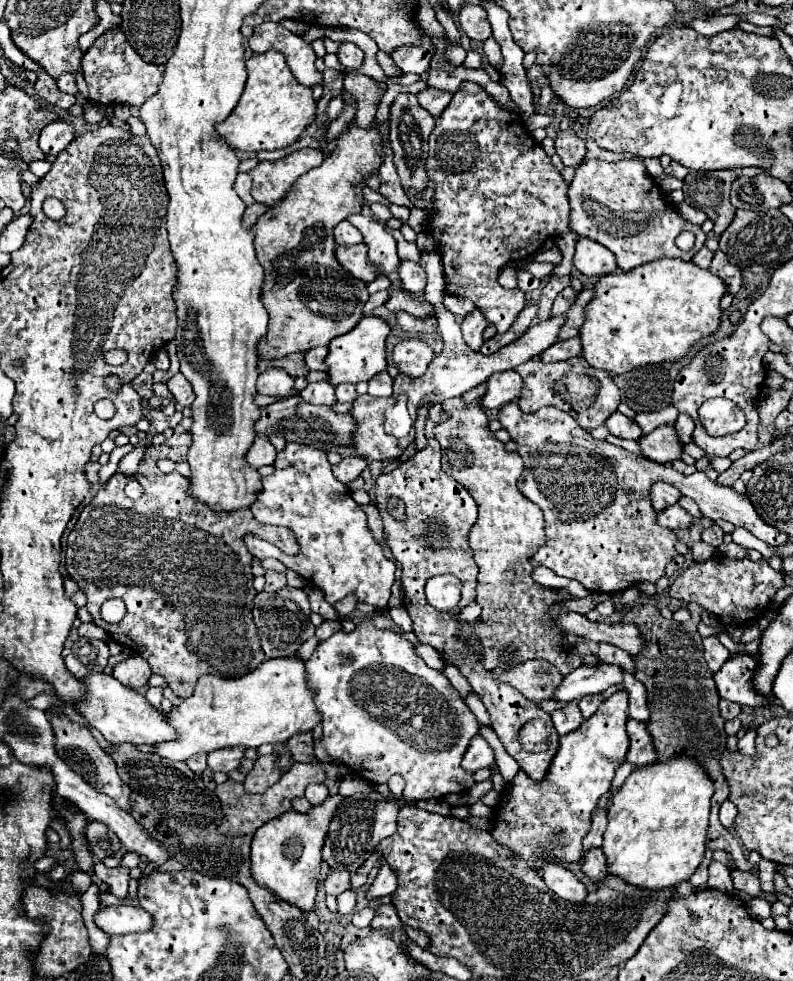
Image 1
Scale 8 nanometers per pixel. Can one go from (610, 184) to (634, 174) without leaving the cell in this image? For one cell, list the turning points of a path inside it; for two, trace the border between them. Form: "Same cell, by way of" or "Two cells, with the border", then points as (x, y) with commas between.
Same cell, by way of (621, 174)

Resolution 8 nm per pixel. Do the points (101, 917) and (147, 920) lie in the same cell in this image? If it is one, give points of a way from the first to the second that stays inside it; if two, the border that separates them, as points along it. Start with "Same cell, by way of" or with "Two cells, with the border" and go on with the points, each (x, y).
Same cell, by way of (124, 921)

